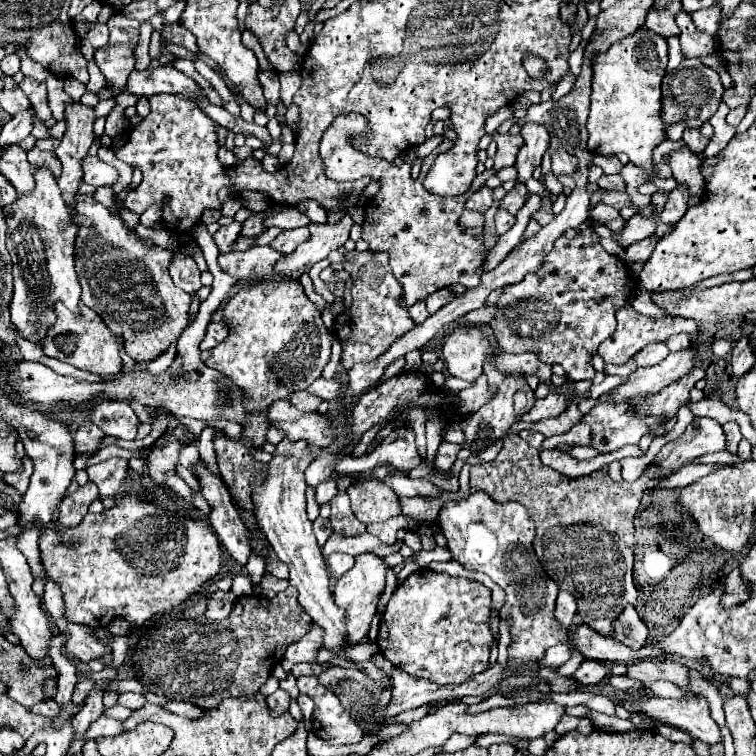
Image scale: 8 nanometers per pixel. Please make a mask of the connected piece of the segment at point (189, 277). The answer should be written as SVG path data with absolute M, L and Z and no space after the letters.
M174 255L174 263L170 263L170 277L174 279L174 285L180 287L186 293L196 293L202 283L200 283L200 271L194 263L192 257L186 255Z

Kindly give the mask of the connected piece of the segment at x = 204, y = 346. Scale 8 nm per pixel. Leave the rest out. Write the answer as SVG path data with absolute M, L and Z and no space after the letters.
M222 321L218 323L210 323L208 329L206 329L206 335L200 343L200 351L210 351L212 347L216 347L222 339L226 337L226 325Z

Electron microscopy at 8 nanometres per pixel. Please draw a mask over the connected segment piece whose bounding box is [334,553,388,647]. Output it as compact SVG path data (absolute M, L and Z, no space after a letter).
M362 553L356 557L356 565L346 571L334 587L334 601L338 607L342 607L346 611L346 643L348 647L358 645L362 639L368 637L368 629L370 629L370 621L376 615L376 603L380 593L384 591L384 581L386 581L386 569L388 565L372 553Z

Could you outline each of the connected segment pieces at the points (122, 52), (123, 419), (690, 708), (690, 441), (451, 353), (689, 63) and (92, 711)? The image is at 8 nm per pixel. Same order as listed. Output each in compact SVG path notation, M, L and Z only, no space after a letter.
M120 11L114 13L110 19L108 19L108 29L110 29L110 41L106 47L102 49L96 49L94 51L94 61L96 65L100 67L100 71L104 73L106 77L106 87L96 91L96 95L100 99L114 99L118 97L124 89L126 89L126 79L128 79L128 73L134 69L134 47L138 43L138 35L140 35L140 23L134 21L134 19L128 19L126 15L122 15Z
M100 399L90 409L90 421L98 425L106 435L120 439L134 439L138 417L132 407L118 399Z
M684 693L682 699L666 699L666 697L658 697L658 695L642 695L642 697L630 697L626 701L622 701L622 705L628 709L628 711L638 711L646 717L650 717L652 721L656 723L664 723L664 725L672 725L676 729L682 729L686 733L690 733L694 739L700 739L704 743L720 743L722 737L720 737L720 729L718 725L714 723L714 719L710 717L710 711L708 711L708 703L704 697L700 695L692 695L692 693Z
M694 417L686 431L662 447L654 463L662 467L662 475L668 475L674 469L680 469L684 463L690 463L694 457L722 451L728 447L722 425L716 419Z
M476 325L458 327L446 337L442 347L448 375L464 381L476 381L482 375L482 365L490 353L492 345Z
M684 59L676 69L666 71L662 79L662 111L660 117L664 125L674 125L686 119L700 119L708 121L720 103L720 97L724 93L724 87L720 83L720 77L710 67L702 65L700 59Z
M92 687L92 689L88 691L86 699L84 699L84 707L74 715L72 725L74 725L74 729L76 729L76 741L74 741L72 747L68 749L68 755L74 755L74 753L78 753L78 751L82 749L82 745L84 745L84 741L82 741L84 731L88 729L88 725L90 725L92 721L96 721L96 719L102 715L102 711L104 711L102 695L104 695L102 689Z

